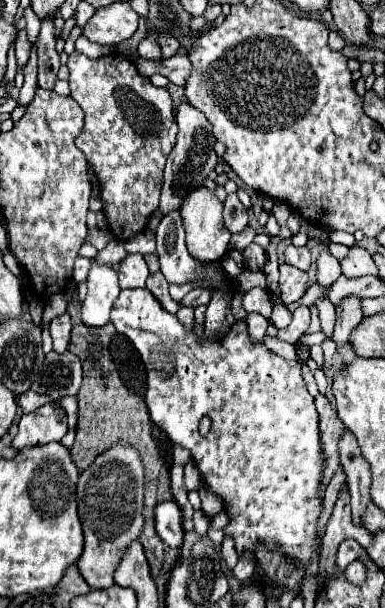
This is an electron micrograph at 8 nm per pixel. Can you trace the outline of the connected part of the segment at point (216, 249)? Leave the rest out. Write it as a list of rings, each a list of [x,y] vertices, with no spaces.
[[[198,188],[196,192],[190,192],[186,200],[180,206],[182,218],[184,218],[184,230],[186,230],[186,246],[188,252],[202,264],[218,262],[230,248],[230,230],[224,226],[222,218],[222,202],[216,198],[216,194],[208,188]]]

